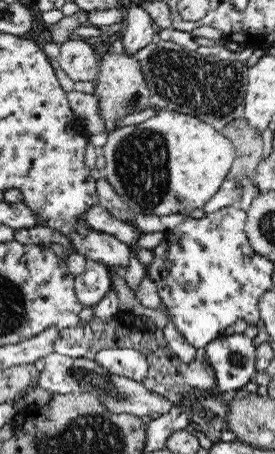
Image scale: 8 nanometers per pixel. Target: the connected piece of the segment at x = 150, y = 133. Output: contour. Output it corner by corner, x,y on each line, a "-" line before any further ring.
160,109
143,123
123,125
110,131
100,151
104,153
107,163
102,177
107,179
123,201
136,213
159,217
201,209
218,192
230,173
236,155
232,141
210,123
194,115

